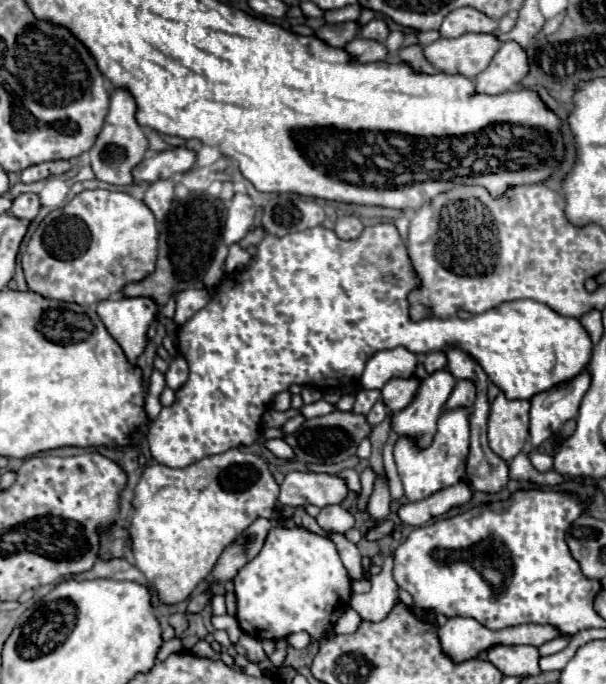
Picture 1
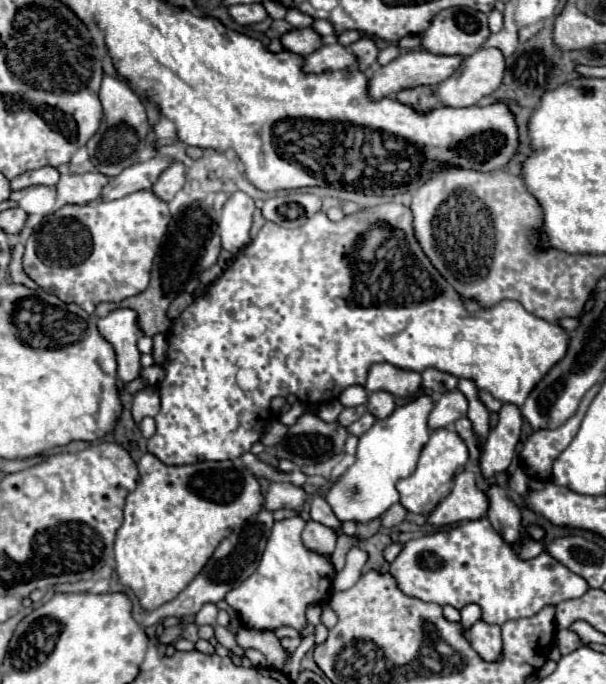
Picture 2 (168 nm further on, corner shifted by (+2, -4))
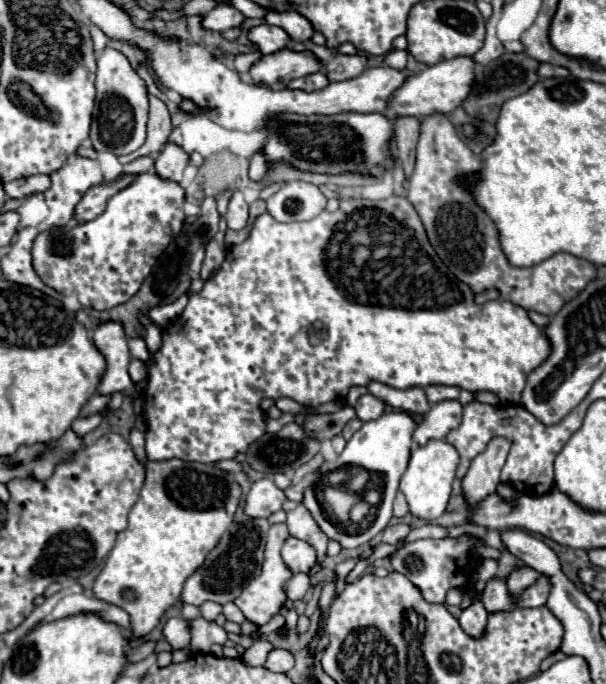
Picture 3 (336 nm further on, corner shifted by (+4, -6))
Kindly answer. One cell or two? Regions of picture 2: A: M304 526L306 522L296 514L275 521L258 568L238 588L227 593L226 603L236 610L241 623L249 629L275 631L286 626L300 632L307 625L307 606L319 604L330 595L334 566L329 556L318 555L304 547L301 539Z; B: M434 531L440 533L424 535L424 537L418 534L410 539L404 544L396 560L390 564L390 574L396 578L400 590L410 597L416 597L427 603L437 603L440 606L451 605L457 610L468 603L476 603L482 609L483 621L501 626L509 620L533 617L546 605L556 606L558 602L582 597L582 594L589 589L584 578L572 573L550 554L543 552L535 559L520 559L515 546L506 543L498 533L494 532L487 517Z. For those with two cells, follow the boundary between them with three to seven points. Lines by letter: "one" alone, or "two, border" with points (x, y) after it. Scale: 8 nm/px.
A: one
B: one

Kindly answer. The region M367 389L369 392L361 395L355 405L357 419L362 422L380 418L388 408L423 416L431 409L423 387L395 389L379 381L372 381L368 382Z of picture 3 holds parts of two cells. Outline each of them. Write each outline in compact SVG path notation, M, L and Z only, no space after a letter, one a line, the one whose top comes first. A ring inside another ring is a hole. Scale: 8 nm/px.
M372 381L368 382L367 389L393 410L402 410L411 415L422 414L424 416L431 409L431 404L428 402L423 387L395 389L395 387L390 387L390 385L385 385L379 381Z
M370 392L366 393L366 395L361 395L358 403L355 405L357 419L361 419L362 422L380 418L387 409L387 404L384 404L384 401L377 399Z

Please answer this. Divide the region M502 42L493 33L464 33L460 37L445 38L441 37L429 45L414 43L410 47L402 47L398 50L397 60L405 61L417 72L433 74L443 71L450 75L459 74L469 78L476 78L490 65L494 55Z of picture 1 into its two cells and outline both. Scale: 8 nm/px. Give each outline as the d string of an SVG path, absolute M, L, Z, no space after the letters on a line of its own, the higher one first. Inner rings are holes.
M464 33L425 45L424 55L438 71L475 79L490 65L500 45L502 42L493 33Z
M414 43L410 47L402 47L398 50L397 60L405 61L412 66L413 69L417 72L433 74L438 71L428 58L424 55L424 46L420 43Z

